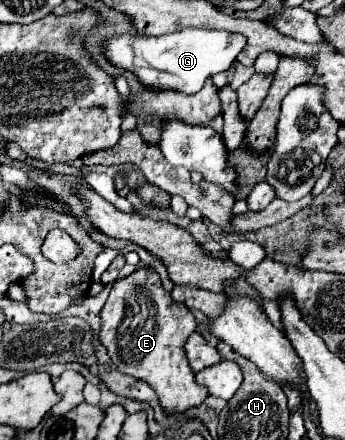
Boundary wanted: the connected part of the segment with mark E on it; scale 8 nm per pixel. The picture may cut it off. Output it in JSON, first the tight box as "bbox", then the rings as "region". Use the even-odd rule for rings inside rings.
{"bbox":[100,267,208,411],"region":[[[144,267],[118,279],[100,311],[100,319],[100,341],[106,345],[114,365],[122,373],[150,383],[166,411],[186,411],[188,407],[204,401],[208,389],[204,389],[204,385],[196,385],[196,373],[192,373],[184,353],[186,339],[198,327],[196,317],[188,307],[184,307],[184,303],[176,303],[170,297],[154,269]]]}

